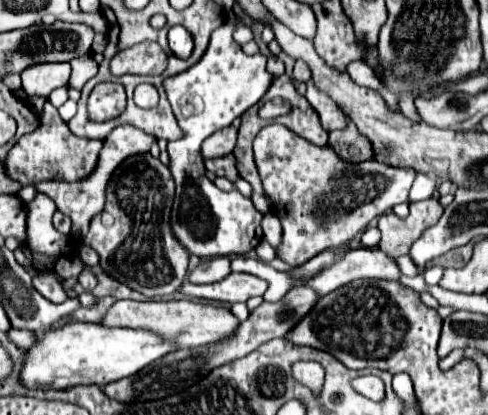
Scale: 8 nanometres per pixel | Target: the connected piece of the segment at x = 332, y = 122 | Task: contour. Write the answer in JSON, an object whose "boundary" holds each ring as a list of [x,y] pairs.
{"boundary":[[[308,81],[308,93],[306,99],[310,101],[310,105],[318,111],[320,115],[320,123],[326,131],[342,130],[346,127],[346,118],[342,111],[337,107],[336,103],[326,97],[324,93],[320,93],[312,81]]]}

